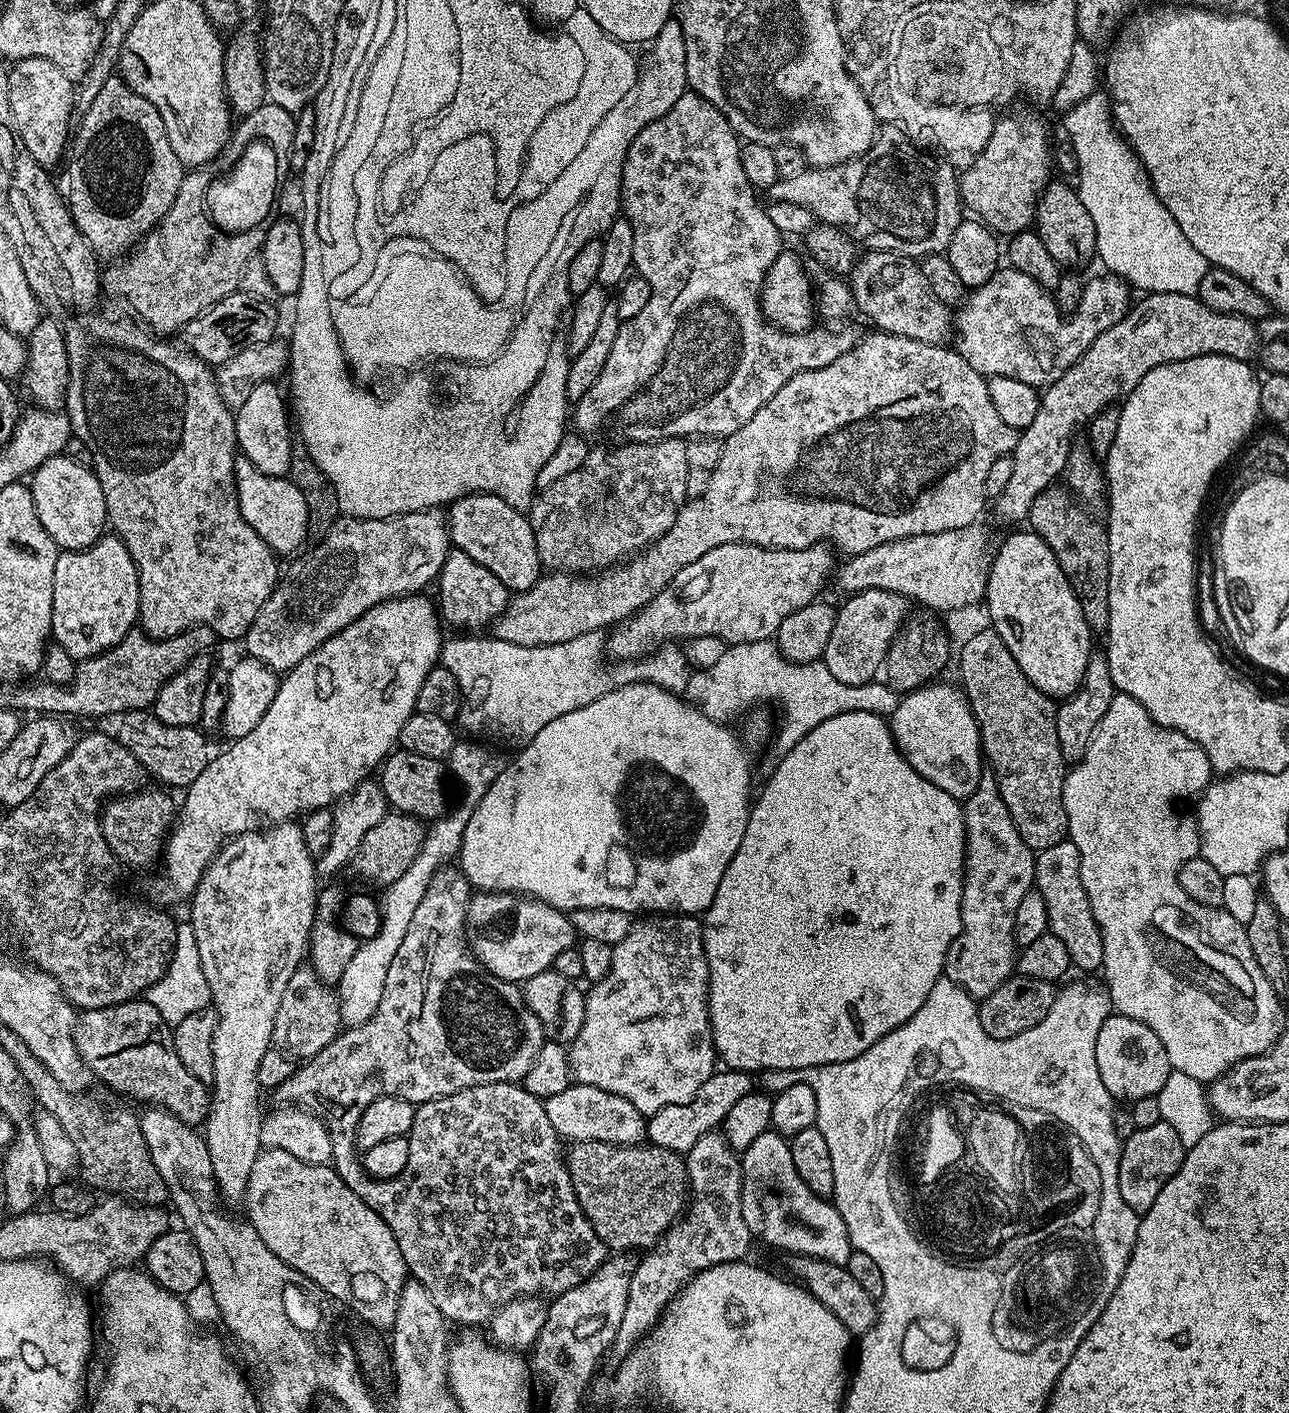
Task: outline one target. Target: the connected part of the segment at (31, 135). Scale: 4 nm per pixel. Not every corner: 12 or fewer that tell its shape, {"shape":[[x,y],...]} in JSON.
{"shape":[[46,58],[8,73],[10,114],[51,169],[74,128],[74,82]]}

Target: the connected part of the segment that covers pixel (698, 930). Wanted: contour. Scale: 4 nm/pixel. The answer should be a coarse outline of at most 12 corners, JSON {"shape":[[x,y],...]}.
{"shape":[[633,923],[575,1083],[651,1114],[717,1071],[704,925]]}

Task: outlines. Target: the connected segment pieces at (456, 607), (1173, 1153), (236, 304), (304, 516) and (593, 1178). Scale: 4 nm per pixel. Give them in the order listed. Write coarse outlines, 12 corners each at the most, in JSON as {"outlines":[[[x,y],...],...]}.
{"outlines":[[[465,552],[438,577],[439,615],[456,630],[495,625],[508,587]],[[1165,1120],[1123,1137],[1118,1190],[1148,1212],[1184,1165]],[[231,292],[184,325],[209,366],[277,335],[271,299]],[[237,455],[242,518],[273,552],[308,535],[306,498],[294,482]],[[606,1142],[566,1152],[605,1249],[651,1249],[686,1208],[678,1152]]]}

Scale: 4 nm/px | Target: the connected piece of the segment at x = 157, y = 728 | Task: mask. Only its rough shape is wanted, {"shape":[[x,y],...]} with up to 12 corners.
{"shape":[[123,713],[120,744],[149,777],[179,790],[213,749],[199,727]]}

